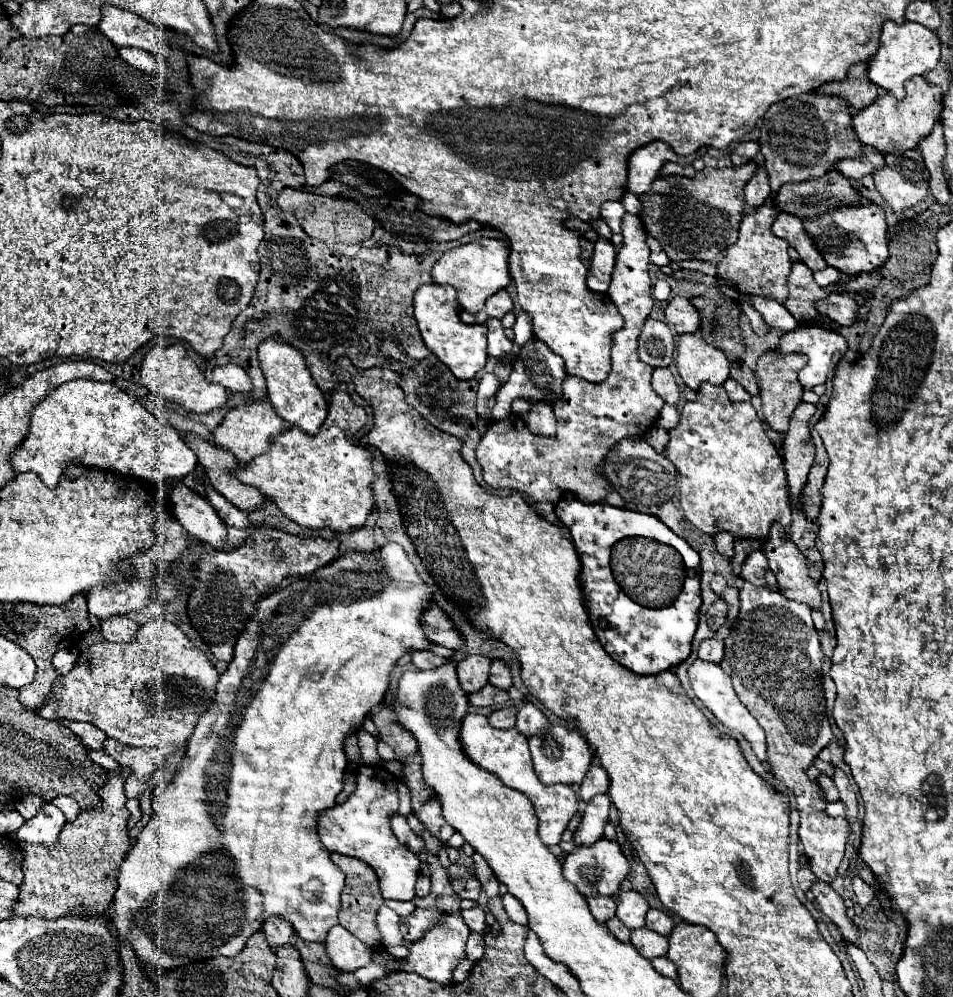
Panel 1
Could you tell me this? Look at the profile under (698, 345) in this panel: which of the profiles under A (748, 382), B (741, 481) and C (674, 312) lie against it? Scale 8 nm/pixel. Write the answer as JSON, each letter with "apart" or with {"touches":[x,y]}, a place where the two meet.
{"A":{"touches":[730,369]},"B":{"touches":[708,382]},"C":{"touches":[688,333]}}

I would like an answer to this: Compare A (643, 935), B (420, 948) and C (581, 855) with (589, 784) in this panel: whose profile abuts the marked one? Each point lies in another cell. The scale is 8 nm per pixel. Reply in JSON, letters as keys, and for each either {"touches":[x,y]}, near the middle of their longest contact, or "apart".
{"A":"apart","B":"apart","C":"apart"}

